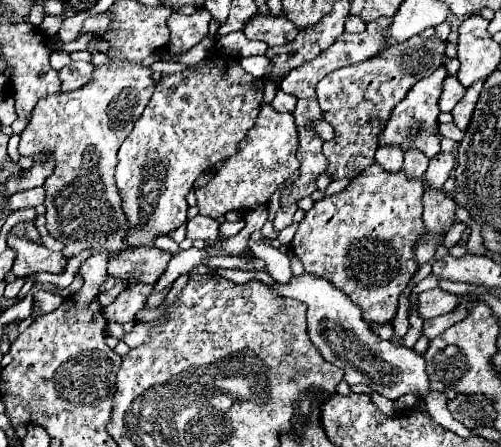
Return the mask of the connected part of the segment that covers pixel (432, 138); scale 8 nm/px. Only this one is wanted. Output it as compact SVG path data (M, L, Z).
M441 67L431 77L425 77L421 81L417 81L417 85L413 85L413 89L407 93L405 101L401 101L393 109L389 123L387 123L385 131L381 133L381 145L399 145L403 151L405 149L421 149L429 159L441 151L439 133L437 133L437 127L439 127L437 101L439 101L441 85L443 85L445 77L447 77L445 67Z

